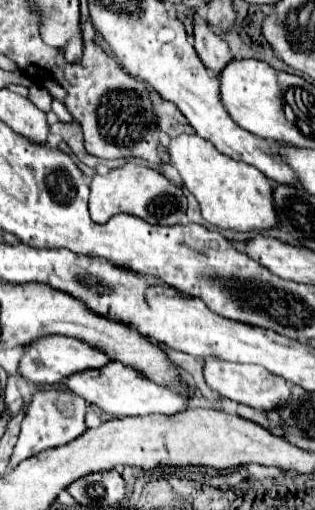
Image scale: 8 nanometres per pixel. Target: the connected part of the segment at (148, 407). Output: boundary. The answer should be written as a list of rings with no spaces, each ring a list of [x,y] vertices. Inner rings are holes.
[[[111,362],[101,370],[85,370],[69,376],[65,380],[71,392],[79,394],[87,402],[99,406],[101,410],[125,418],[125,416],[147,416],[147,414],[177,414],[189,406],[189,396],[181,394],[169,386],[155,384],[153,380],[145,378],[143,372],[139,372],[133,366],[121,364],[121,362]]]

